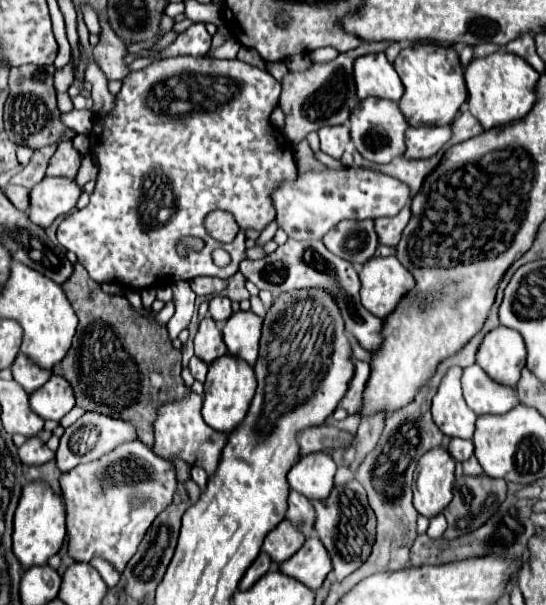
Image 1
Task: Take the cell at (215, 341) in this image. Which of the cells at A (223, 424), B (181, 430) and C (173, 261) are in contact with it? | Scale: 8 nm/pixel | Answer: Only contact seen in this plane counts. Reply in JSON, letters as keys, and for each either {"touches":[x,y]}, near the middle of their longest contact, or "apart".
{"A":{"touches":[217,358]},"B":"apart","C":"apart"}

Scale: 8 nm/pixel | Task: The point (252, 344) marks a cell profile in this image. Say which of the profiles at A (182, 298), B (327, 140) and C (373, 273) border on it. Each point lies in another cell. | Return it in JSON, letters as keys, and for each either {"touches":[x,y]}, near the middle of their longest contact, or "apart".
{"A":"apart","B":"apart","C":"apart"}

